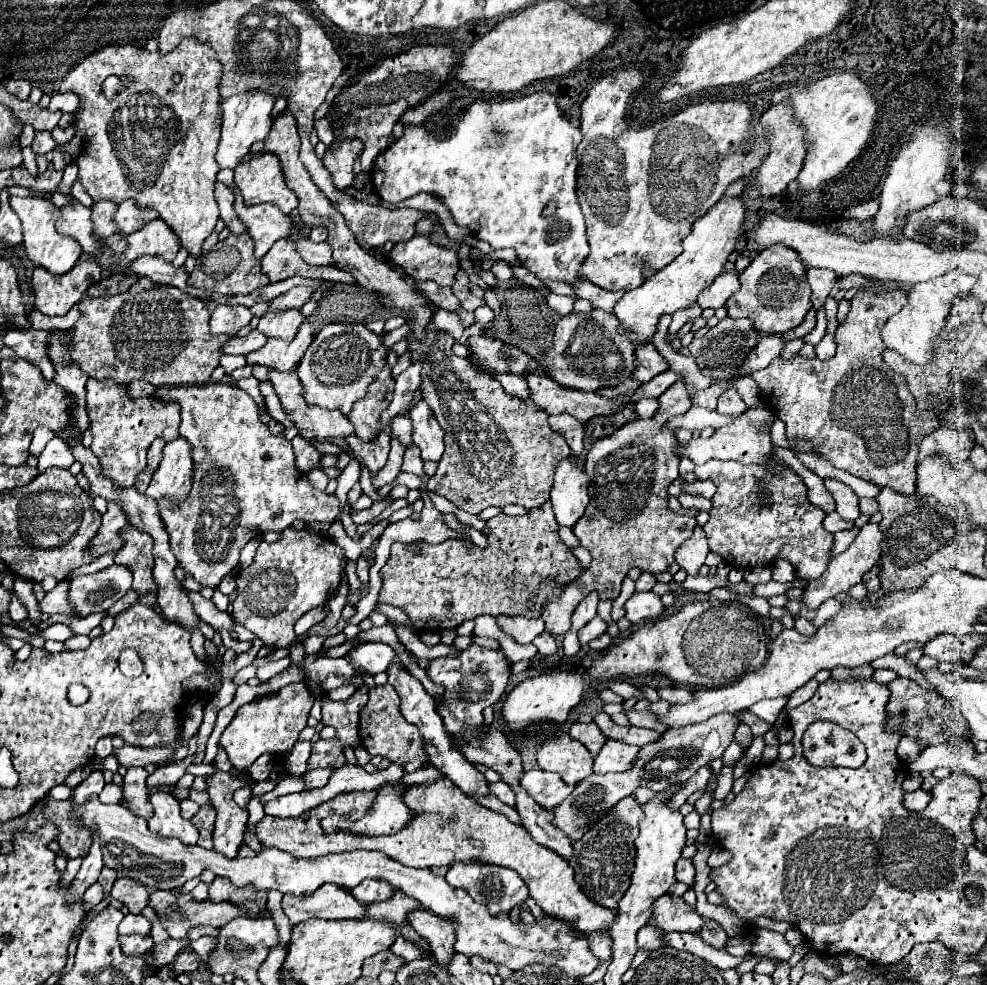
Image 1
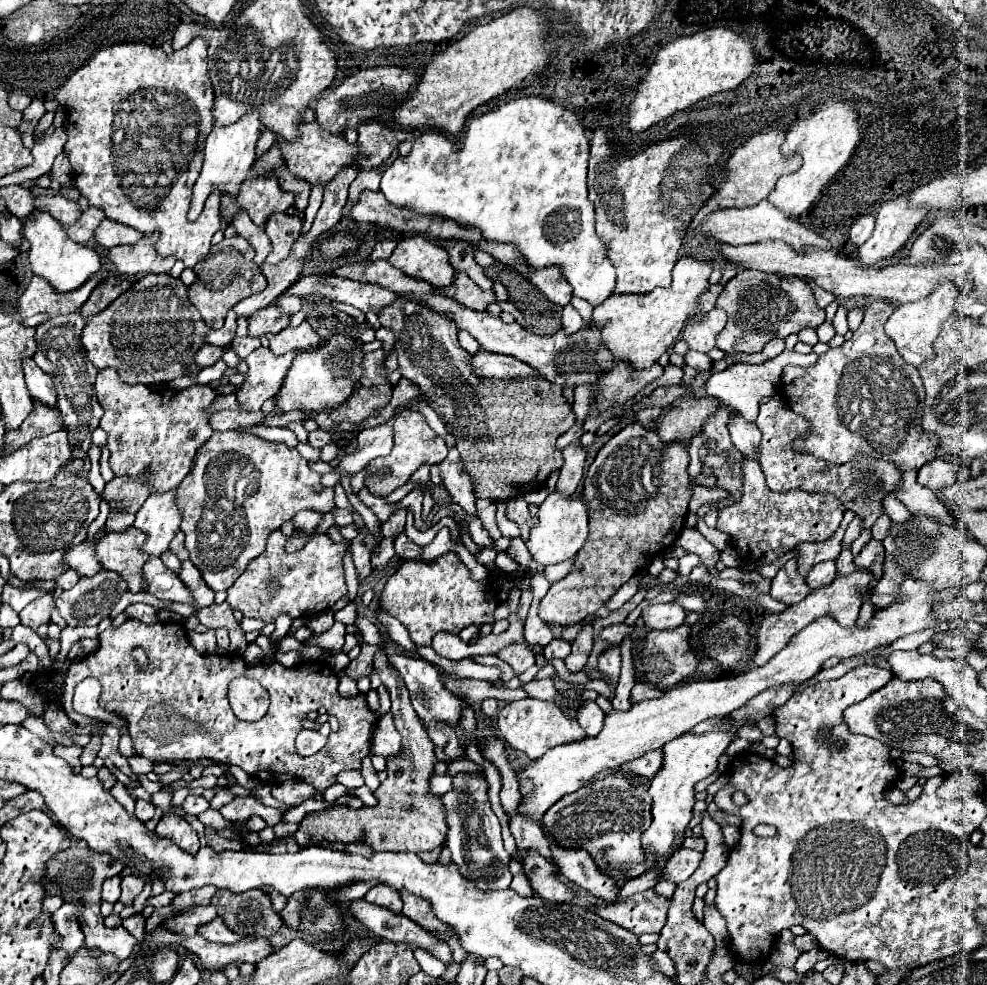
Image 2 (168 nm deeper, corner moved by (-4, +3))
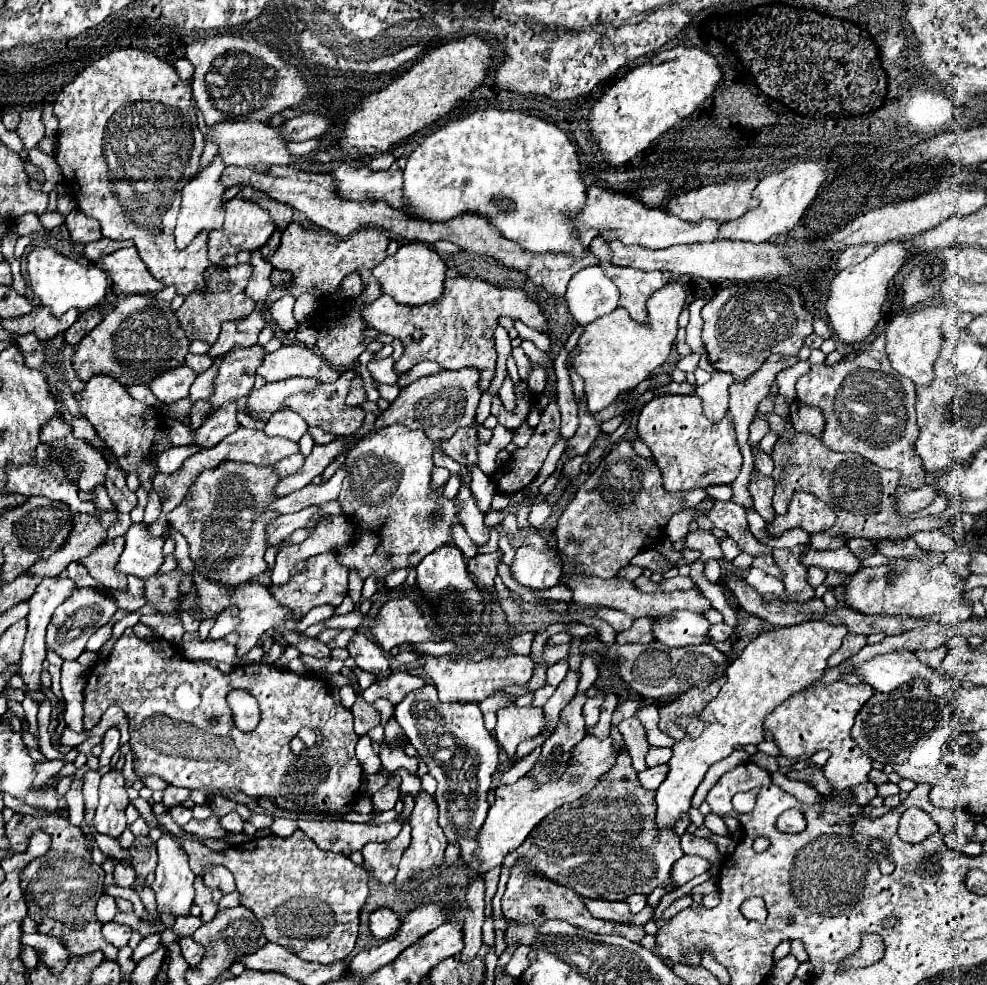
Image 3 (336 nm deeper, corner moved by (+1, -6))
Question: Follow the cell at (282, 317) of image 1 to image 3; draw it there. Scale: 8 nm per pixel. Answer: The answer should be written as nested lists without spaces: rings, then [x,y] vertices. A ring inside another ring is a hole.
[[[285,343],[277,351],[267,353],[257,369],[265,381],[281,381],[289,377],[317,377],[323,383],[333,383],[341,372],[324,362],[311,347],[303,343]]]

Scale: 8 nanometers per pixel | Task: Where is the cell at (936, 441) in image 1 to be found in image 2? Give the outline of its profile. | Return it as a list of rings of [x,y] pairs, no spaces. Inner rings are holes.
[[[932,460],[930,464],[922,466],[922,470],[918,472],[918,484],[930,488],[930,490],[940,490],[944,486],[952,486],[956,482],[956,472],[958,472],[958,464],[954,464],[952,460]]]

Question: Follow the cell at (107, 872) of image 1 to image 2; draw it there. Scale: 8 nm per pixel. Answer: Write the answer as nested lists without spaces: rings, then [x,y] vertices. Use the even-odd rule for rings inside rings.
[[[112,876],[102,886],[102,900],[114,904],[118,898],[120,898],[120,876]]]

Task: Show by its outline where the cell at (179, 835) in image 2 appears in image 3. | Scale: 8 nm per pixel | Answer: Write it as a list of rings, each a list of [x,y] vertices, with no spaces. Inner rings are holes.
[[[163,833],[157,841],[157,855],[159,865],[151,889],[155,891],[159,913],[171,911],[177,917],[189,915],[189,907],[195,897],[195,875],[189,869],[189,855],[179,845],[177,835]]]

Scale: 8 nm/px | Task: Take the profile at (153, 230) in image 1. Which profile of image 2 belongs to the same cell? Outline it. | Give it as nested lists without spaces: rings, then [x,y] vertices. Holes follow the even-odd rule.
[[[142,236],[132,246],[114,246],[108,256],[122,274],[168,274],[174,266],[174,258],[162,258],[152,246],[150,236]]]

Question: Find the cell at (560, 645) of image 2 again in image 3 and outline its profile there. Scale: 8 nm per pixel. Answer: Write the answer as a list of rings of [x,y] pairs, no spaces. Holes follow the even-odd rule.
[[[557,661],[555,665],[549,665],[549,667],[547,667],[547,685],[557,687],[557,685],[565,679],[567,669],[569,669],[567,661]]]

